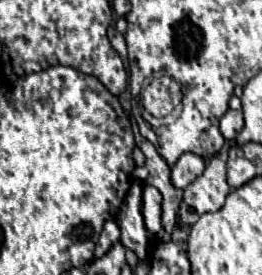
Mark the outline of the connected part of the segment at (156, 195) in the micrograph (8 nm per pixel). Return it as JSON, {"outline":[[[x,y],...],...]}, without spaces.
{"outline":[[[145,186],[143,190],[143,218],[151,234],[161,230],[161,192],[155,186]]]}

